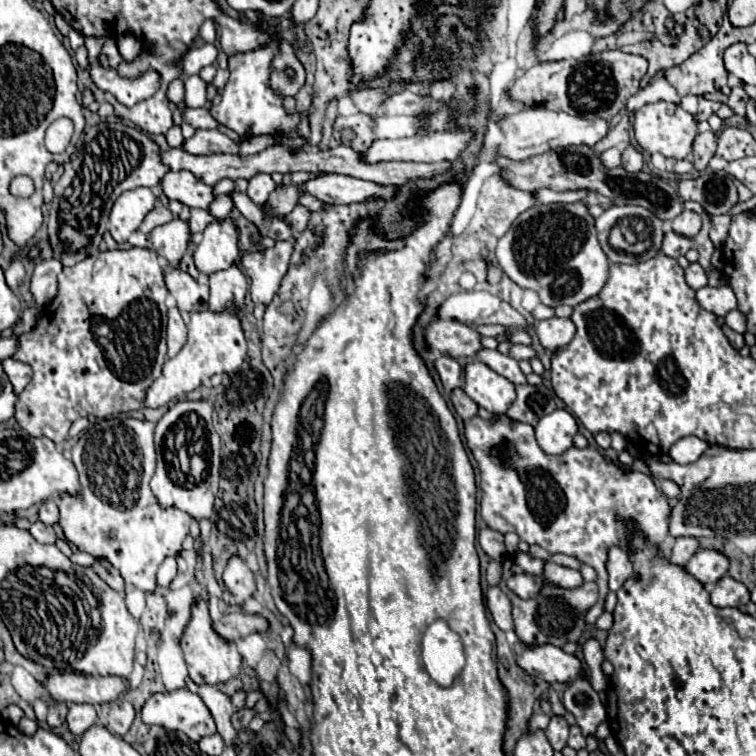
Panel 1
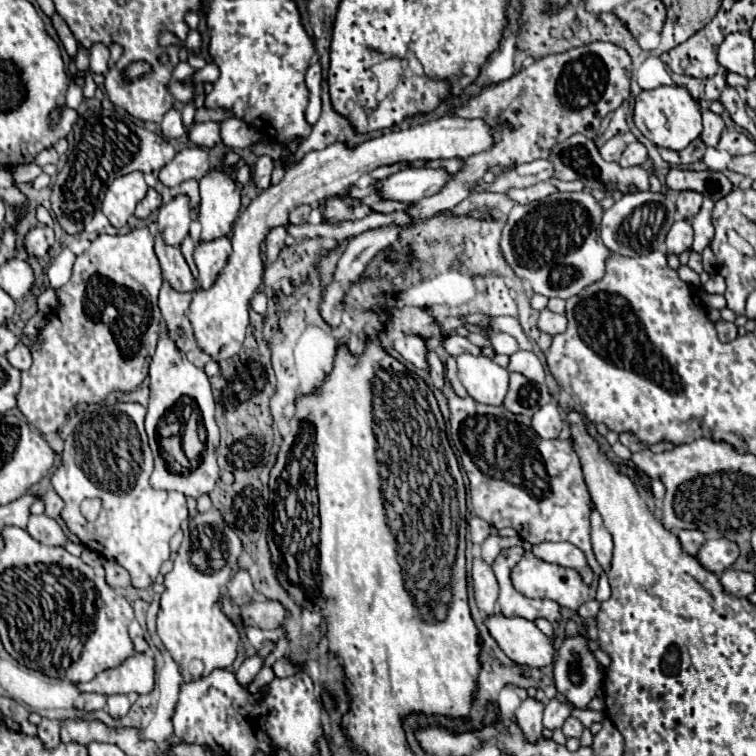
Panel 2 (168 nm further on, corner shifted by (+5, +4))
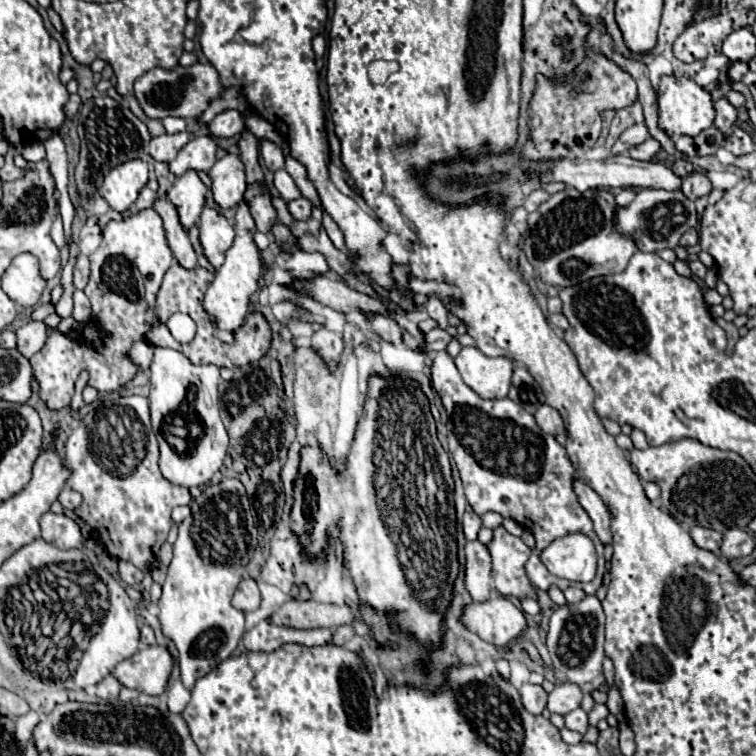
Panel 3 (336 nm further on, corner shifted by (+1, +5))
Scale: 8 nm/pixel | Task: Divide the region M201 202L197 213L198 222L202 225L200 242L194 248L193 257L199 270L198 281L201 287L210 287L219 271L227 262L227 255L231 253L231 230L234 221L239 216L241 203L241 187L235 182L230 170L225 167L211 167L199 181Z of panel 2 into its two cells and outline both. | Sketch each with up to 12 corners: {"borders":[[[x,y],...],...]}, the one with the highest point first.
{"borders":[[[223,166],[199,185],[200,241],[230,236],[240,185]],[[231,237],[200,241],[193,257],[210,287],[231,253]]]}

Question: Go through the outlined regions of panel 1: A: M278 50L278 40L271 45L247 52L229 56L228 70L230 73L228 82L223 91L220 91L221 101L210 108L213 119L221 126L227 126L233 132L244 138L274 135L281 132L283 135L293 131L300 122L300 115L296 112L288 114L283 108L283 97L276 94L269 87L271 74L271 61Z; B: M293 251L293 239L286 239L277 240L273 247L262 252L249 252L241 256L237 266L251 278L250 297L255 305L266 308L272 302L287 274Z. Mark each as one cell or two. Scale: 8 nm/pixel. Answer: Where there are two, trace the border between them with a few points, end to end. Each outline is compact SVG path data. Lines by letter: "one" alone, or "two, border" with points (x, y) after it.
A: one
B: one

